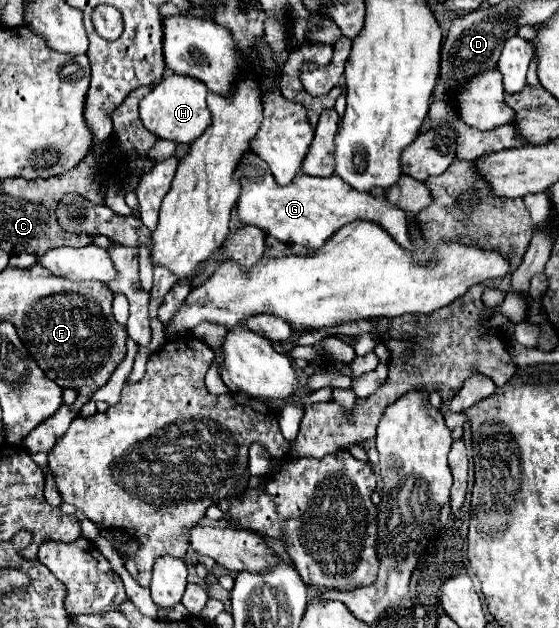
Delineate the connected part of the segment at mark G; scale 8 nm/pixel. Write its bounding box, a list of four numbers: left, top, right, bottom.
[235,152,413,252]

